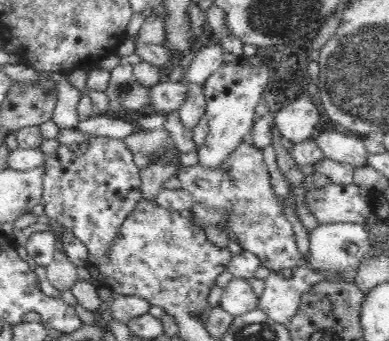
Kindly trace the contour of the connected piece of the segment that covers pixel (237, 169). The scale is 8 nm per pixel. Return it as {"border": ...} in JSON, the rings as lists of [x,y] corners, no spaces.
{"border":[[[240,143],[238,149],[230,153],[226,161],[218,169],[208,169],[199,163],[195,166],[186,167],[183,172],[177,173],[177,177],[184,189],[193,198],[193,214],[191,220],[198,226],[204,228],[208,225],[215,225],[224,231],[232,231],[239,236],[244,250],[255,253],[261,261],[261,265],[272,272],[282,269],[290,269],[300,265],[302,256],[296,244],[294,227],[284,214],[284,207],[280,199],[274,193],[274,187],[270,183],[270,173],[262,156],[262,149],[256,149],[252,144]]]}

